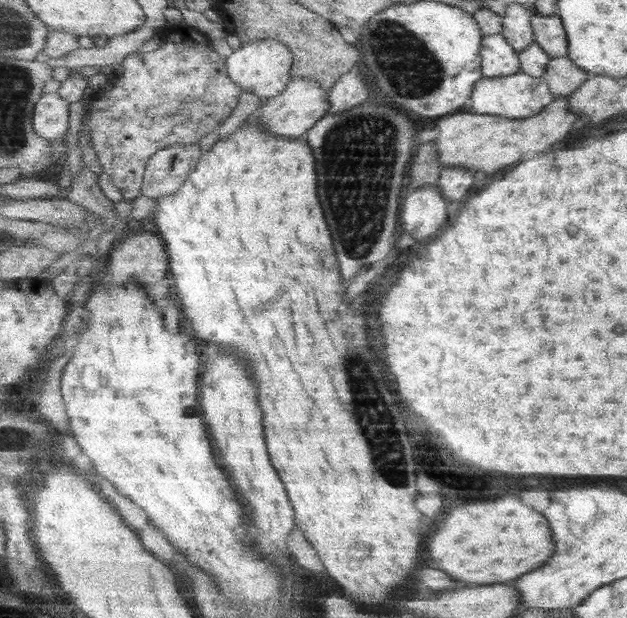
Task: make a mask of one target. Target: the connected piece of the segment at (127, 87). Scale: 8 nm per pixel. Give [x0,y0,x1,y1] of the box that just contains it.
[81,24,244,203]

